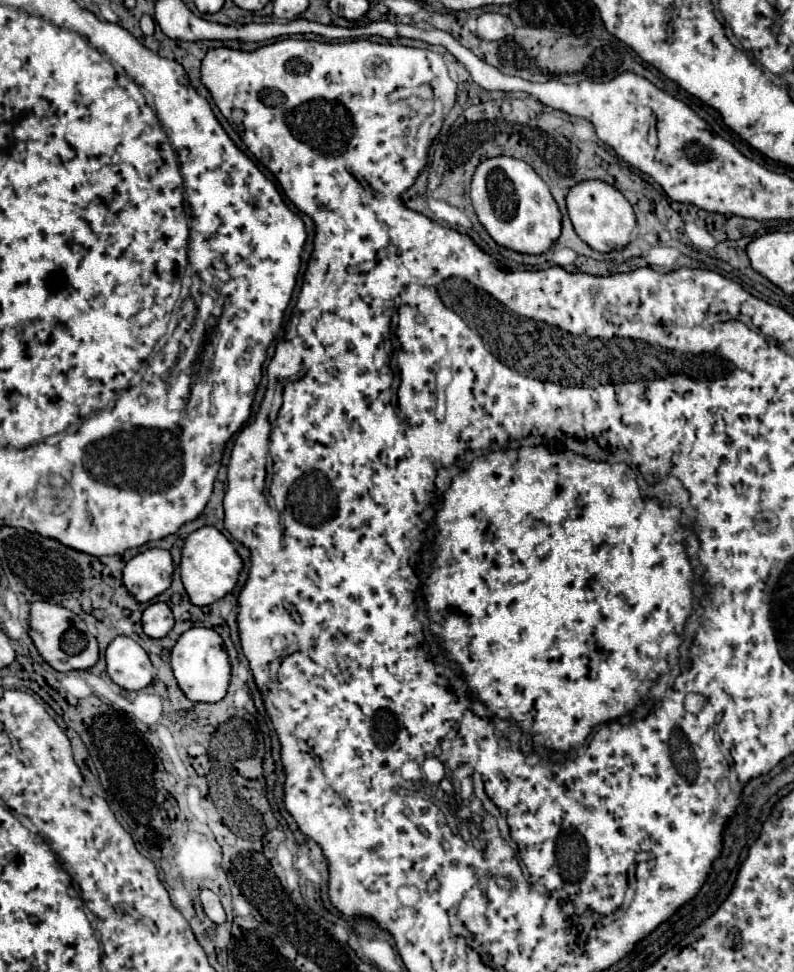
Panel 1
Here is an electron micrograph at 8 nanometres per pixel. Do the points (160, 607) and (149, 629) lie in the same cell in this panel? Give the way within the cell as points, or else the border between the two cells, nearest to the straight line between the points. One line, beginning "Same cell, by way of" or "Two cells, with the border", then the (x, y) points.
Same cell, by way of (152, 629)

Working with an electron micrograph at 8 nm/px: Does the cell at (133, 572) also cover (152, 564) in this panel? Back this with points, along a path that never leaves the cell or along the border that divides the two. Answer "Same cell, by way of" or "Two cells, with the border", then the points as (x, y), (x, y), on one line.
Same cell, by way of (142, 571)

